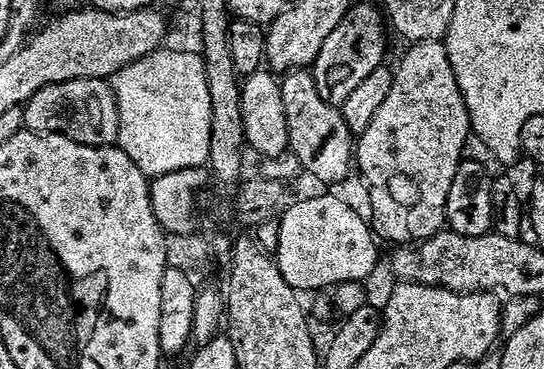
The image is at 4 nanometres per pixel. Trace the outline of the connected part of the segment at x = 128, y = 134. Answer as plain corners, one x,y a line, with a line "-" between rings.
159,47
151,56
119,71
112,88
118,108
117,148
122,149
140,167
147,178
168,175
182,169
200,169
210,160
212,135
212,98
208,95
206,64
196,54
180,54
167,47

